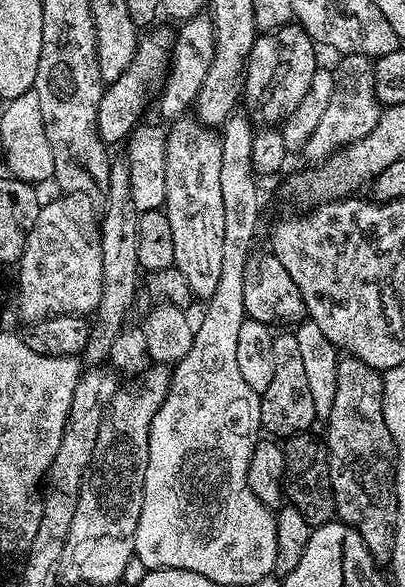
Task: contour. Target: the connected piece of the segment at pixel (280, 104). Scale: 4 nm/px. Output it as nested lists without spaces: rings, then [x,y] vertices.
[[[297,24],[282,26],[258,37],[245,65],[243,83],[243,106],[249,109],[245,110],[254,123],[276,127],[299,108],[303,96],[307,96],[307,88],[311,88],[311,76],[315,76],[319,68],[316,49],[313,39]]]

